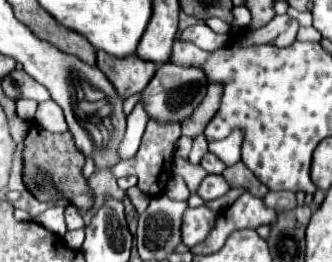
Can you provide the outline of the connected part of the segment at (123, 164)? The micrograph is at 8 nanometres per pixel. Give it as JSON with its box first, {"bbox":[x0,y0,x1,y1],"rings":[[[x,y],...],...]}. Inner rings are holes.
{"bbox":[112,119,180,195],"rings":[[[150,119],[148,121],[148,127],[144,131],[144,137],[142,137],[142,145],[138,149],[138,153],[132,157],[132,159],[126,159],[126,161],[120,161],[116,165],[116,169],[112,169],[112,175],[118,179],[118,177],[128,177],[128,175],[136,175],[138,177],[138,187],[146,193],[146,195],[160,195],[172,175],[170,167],[172,167],[172,155],[174,155],[174,145],[180,137],[180,123],[176,121],[166,121],[166,123],[160,123],[160,121],[154,121]]]}

